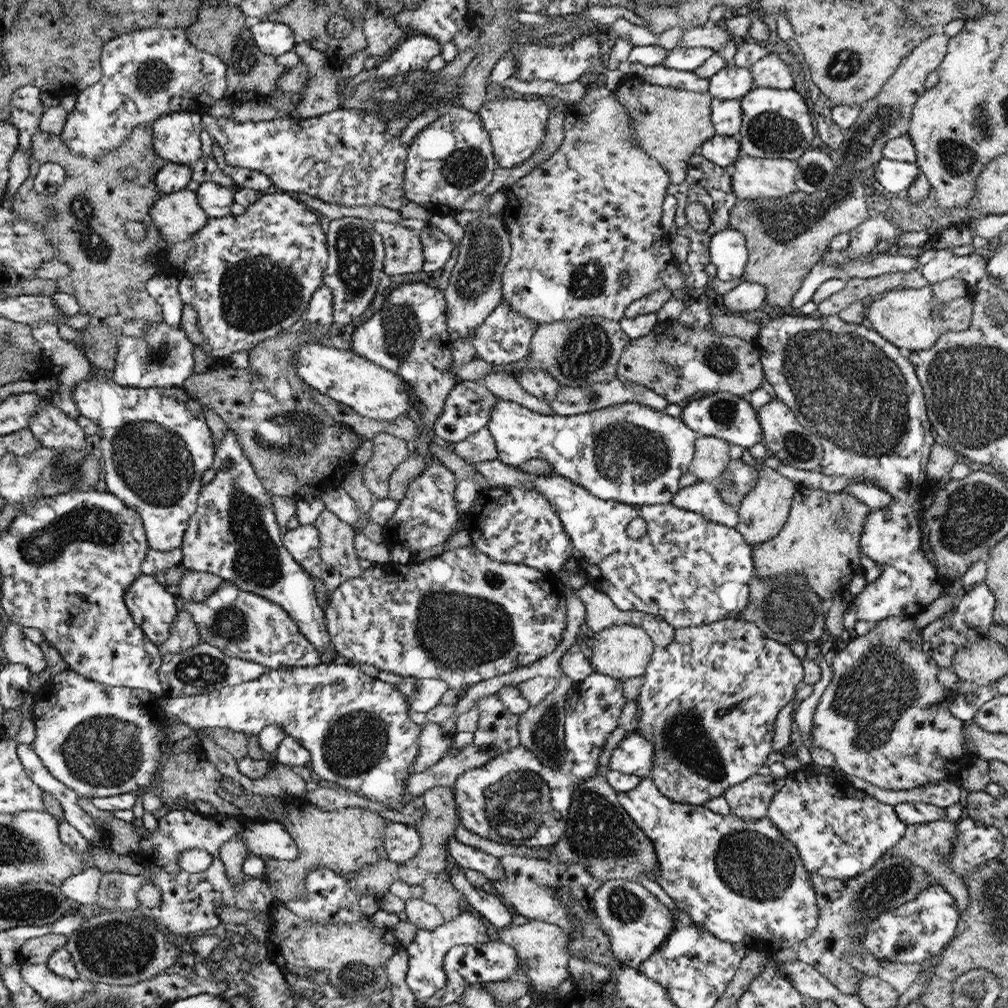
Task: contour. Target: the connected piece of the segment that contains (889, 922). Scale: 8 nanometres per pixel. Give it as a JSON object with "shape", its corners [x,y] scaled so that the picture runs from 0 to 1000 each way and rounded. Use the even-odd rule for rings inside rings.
{"shape":[[[924,877],[909,889],[908,893],[876,905],[860,917],[860,929],[850,934],[855,934],[855,938],[869,952],[877,956],[914,956],[925,948],[935,945],[948,930],[948,922],[953,918],[951,900],[947,897],[947,891],[932,877]]]}

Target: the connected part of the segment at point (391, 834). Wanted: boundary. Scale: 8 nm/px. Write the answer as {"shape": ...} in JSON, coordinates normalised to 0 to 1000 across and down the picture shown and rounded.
{"shape":[[[386,815],[385,822],[381,825],[381,839],[384,852],[395,857],[403,857],[419,842],[417,826],[409,818]]]}

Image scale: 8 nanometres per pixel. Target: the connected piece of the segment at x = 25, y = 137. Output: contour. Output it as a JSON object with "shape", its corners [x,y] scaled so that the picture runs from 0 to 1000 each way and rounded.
{"shape":[[[36,85],[18,87],[13,95],[15,113],[7,119],[18,125],[22,148],[26,148],[32,155],[35,152],[33,137],[41,130],[42,116],[49,107],[42,103],[40,93],[42,89]]]}

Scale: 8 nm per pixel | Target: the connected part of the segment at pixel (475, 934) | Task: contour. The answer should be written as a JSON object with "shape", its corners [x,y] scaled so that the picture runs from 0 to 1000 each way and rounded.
{"shape":[[[459,904],[456,909],[438,917],[431,923],[415,922],[411,933],[403,940],[405,962],[402,970],[407,982],[412,986],[413,992],[428,989],[443,976],[443,965],[439,953],[443,949],[444,942],[448,942],[450,938],[482,937],[486,934],[488,933],[484,928],[484,919],[480,917],[475,909],[470,909],[464,904]]]}

